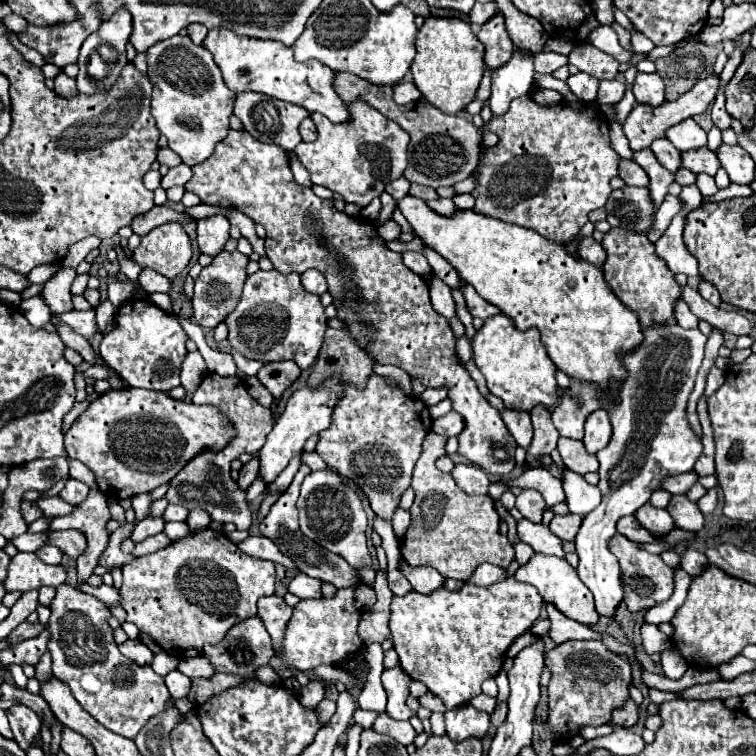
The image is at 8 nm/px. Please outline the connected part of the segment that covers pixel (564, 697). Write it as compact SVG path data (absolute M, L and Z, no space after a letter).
M568 641L564 645L554 647L546 653L546 667L552 673L548 685L548 731L556 741L570 741L580 735L580 729L586 725L604 725L612 721L612 713L630 699L628 687L632 685L632 665L622 655L612 653L602 641Z

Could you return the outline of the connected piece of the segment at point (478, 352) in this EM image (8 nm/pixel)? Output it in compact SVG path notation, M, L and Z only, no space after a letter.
M502 313L484 321L484 327L476 331L472 341L474 361L486 377L488 391L500 397L506 409L530 413L536 405L552 409L558 405L556 365L548 357L538 329L518 331L514 321Z

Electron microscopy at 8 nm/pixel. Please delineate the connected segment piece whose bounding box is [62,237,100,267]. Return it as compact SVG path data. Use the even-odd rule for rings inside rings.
M86 237L86 239L74 243L74 245L70 247L68 255L64 257L62 265L64 265L64 267L78 267L92 249L98 249L98 245L100 245L100 239L98 239L98 237Z

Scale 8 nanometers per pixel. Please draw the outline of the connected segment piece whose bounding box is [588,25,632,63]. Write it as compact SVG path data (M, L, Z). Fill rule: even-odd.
M600 25L598 29L594 29L594 31L590 33L588 41L590 41L594 47L602 49L604 53L616 57L620 63L628 63L628 61L632 59L632 53L628 53L626 49L620 47L618 37L616 37L616 33L614 33L614 29L612 29L610 25Z

